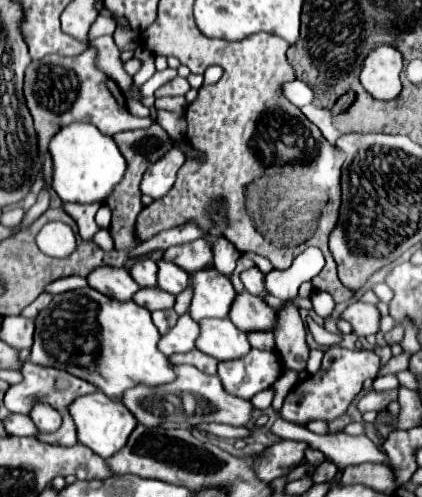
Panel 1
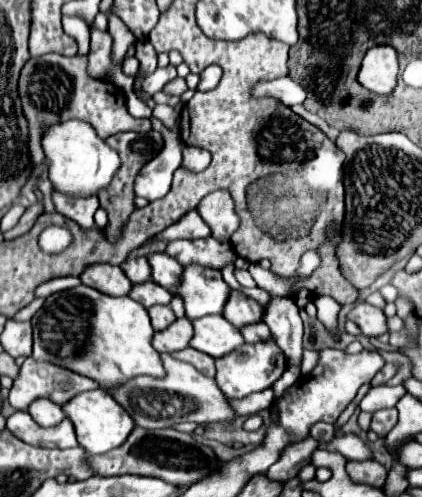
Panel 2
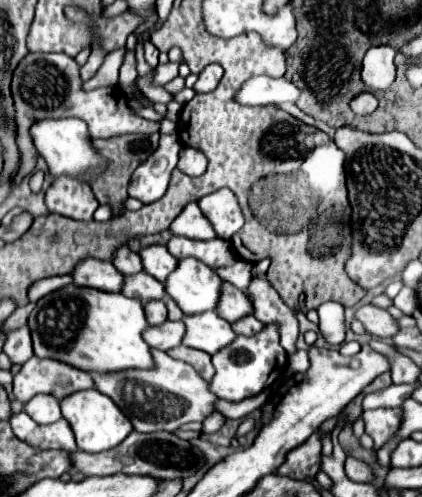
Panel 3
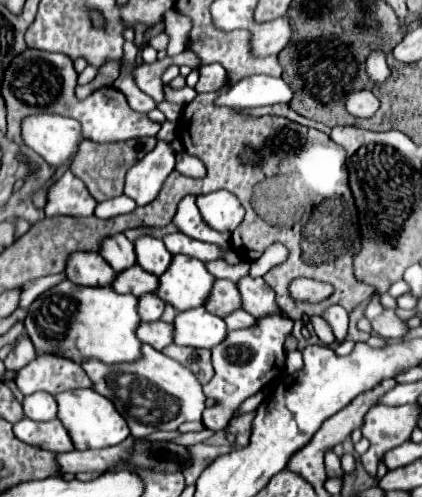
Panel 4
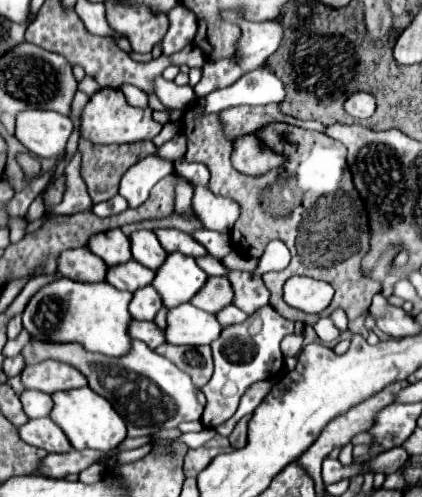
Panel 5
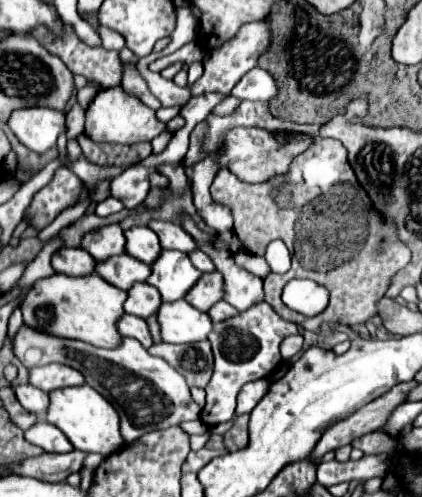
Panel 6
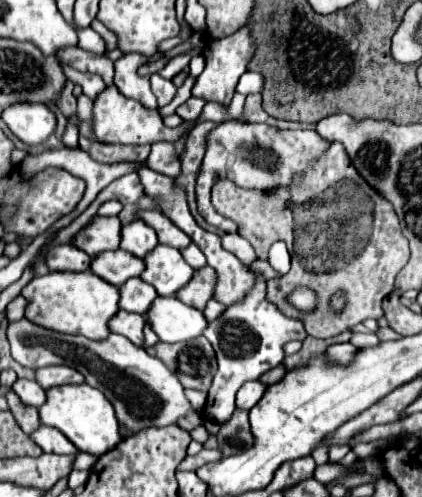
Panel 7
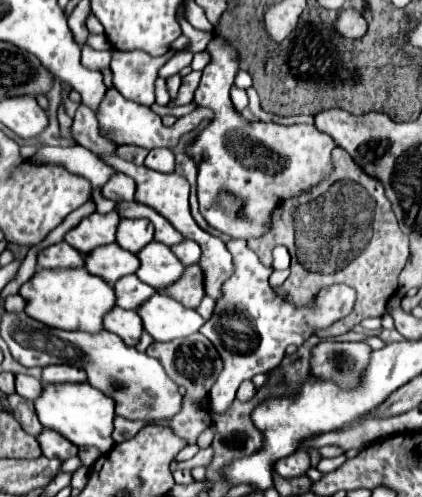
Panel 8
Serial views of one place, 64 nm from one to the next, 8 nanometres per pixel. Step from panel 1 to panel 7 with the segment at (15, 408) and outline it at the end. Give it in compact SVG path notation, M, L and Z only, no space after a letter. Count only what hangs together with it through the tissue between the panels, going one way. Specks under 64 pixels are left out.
M44 366L36 370L36 382L44 390L50 390L54 386L64 386L64 384L82 384L84 376L70 366Z

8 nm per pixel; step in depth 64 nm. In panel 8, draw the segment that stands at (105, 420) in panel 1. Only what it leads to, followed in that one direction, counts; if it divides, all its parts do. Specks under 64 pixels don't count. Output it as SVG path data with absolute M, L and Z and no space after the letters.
M88 382L82 384L48 384L44 386L42 396L34 402L36 414L44 428L60 432L64 438L72 440L72 444L80 446L94 446L102 454L112 450L112 428L114 428L114 402L102 394L100 390L92 388Z

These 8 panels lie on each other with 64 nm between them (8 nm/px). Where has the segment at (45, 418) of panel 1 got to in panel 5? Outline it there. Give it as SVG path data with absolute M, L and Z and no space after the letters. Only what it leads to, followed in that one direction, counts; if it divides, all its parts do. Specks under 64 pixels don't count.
M24 390L20 396L20 402L22 402L28 418L46 418L46 416L50 416L50 412L54 408L52 398L48 394L36 392L36 390Z

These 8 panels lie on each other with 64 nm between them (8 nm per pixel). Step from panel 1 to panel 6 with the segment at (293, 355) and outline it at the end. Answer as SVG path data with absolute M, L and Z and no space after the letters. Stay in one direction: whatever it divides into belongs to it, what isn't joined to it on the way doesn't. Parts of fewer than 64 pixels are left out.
M184 218L184 230L196 238L198 246L202 252L206 252L212 262L216 264L216 270L222 272L224 276L224 284L226 284L226 296L224 300L230 302L234 308L238 308L240 312L248 310L252 304L262 302L264 300L264 288L262 288L262 278L246 272L244 268L236 266L232 260L230 252L224 250L214 250L212 248L212 238L210 234L200 232L194 222L190 218Z

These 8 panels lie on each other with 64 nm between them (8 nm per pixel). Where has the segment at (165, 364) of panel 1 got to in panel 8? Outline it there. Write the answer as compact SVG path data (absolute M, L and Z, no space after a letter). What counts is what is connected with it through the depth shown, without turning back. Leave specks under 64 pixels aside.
M84 268L74 270L42 270L20 288L20 296L26 300L26 314L50 328L60 330L84 330L90 334L102 332L102 318L116 306L116 292L110 284L92 276Z

